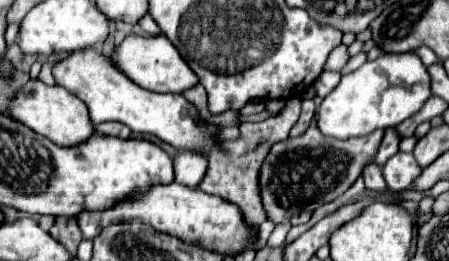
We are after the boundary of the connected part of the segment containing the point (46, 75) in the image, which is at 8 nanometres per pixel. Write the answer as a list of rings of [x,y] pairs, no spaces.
[[[62,52],[62,53],[53,53],[51,54],[47,61],[43,64],[40,74],[38,76],[38,80],[42,81],[47,85],[55,85],[55,80],[52,75],[52,67],[58,60],[62,60],[70,56],[70,52]]]

